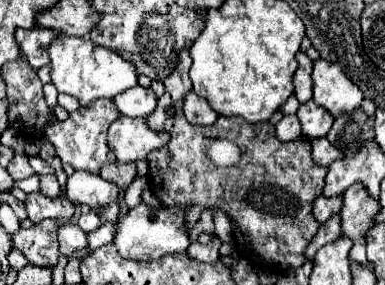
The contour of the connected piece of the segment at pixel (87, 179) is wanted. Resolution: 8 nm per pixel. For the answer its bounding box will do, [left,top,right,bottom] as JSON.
[66,172,116,214]

